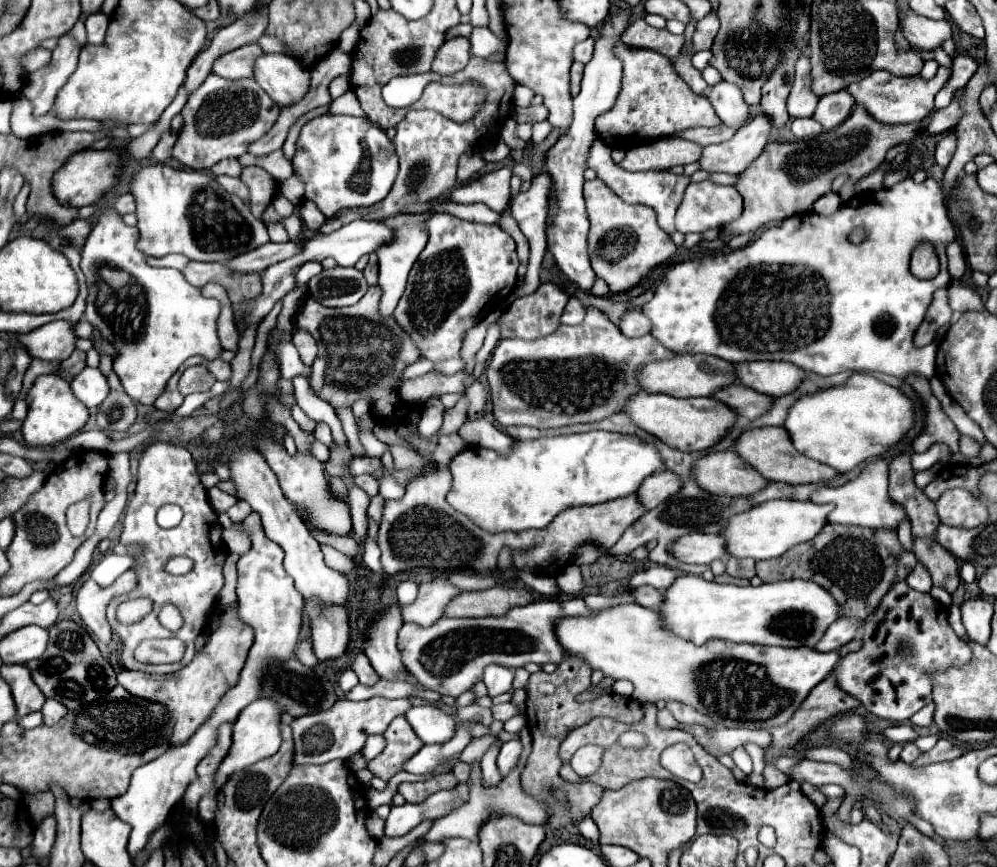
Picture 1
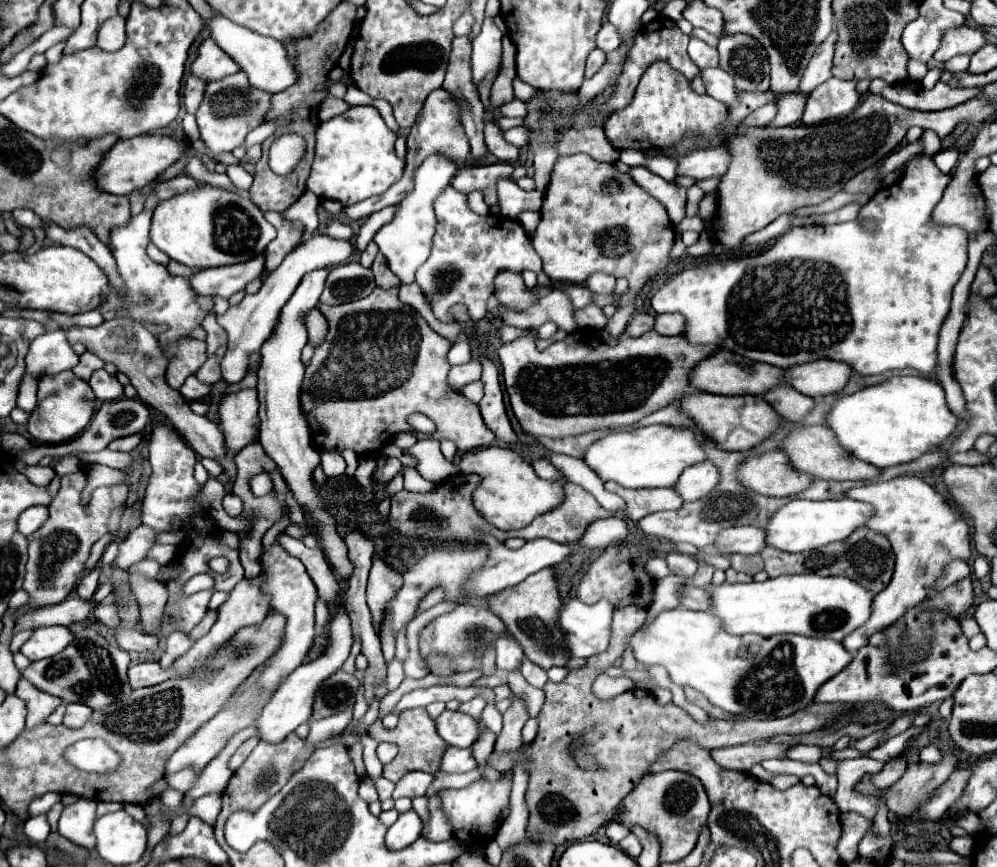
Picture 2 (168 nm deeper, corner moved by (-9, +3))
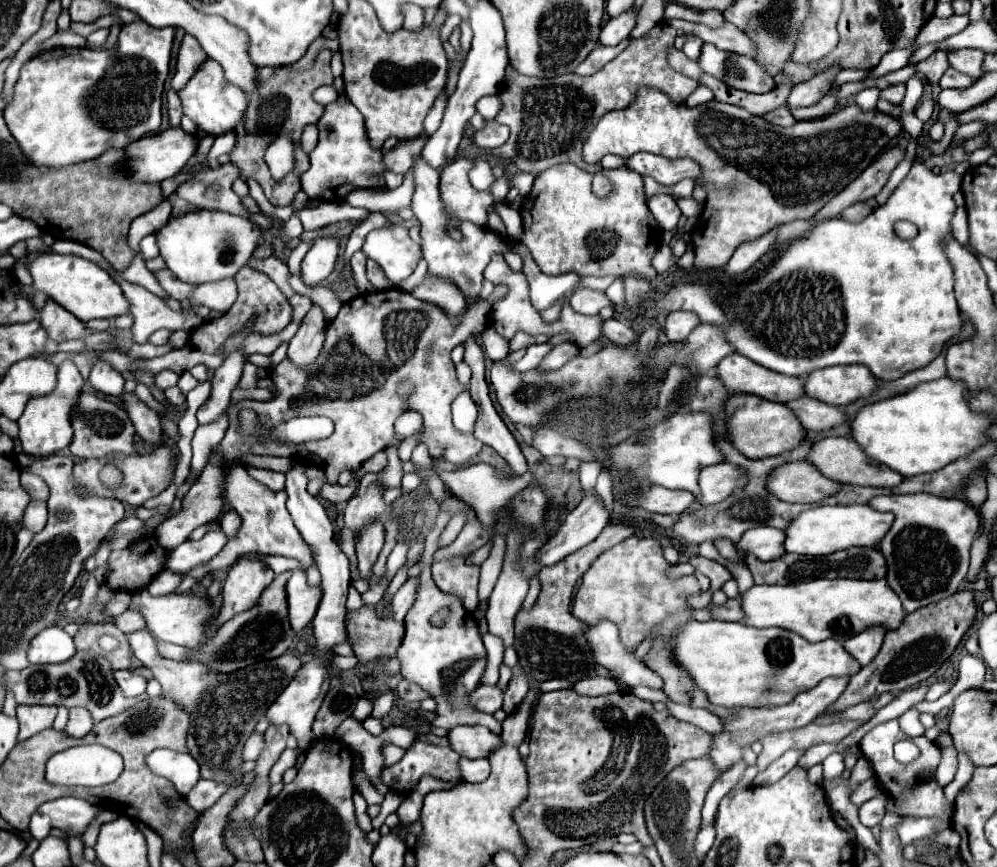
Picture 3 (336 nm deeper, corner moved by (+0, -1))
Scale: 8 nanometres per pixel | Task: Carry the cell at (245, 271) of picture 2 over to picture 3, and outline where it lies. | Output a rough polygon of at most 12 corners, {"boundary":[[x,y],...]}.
{"boundary":[[167,268],[157,272],[159,284],[175,300],[191,298],[195,284],[185,284]]}

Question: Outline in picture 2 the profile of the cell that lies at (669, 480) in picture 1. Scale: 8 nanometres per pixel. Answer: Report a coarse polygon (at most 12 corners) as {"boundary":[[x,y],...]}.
{"boundary":[[712,462],[686,468],[674,488],[684,502],[708,496],[720,470]]}

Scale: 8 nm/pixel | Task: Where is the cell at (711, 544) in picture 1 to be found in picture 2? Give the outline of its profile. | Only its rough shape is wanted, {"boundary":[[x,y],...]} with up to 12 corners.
{"boundary":[[736,526],[718,534],[726,554],[760,554],[766,532]]}

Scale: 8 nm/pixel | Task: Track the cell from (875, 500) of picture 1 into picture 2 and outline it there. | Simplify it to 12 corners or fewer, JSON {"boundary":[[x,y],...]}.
{"boundary":[[922,478],[852,488],[890,540],[892,580],[850,654],[930,598],[952,560],[968,562],[970,524]]}

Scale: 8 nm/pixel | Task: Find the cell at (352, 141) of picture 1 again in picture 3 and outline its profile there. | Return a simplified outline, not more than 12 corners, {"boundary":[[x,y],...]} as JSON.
{"boundary":[[331,102],[301,174],[311,200],[383,190],[383,152],[365,118]]}

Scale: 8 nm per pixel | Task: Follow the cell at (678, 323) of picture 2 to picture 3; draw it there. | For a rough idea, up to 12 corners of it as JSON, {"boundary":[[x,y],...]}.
{"boundary":[[671,312],[663,334],[669,342],[681,342],[699,324],[691,312]]}

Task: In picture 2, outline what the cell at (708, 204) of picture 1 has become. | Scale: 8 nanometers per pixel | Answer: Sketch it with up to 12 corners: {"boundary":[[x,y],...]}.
{"boundary":[[700,216],[684,218],[678,226],[680,232],[702,232],[704,222]]}

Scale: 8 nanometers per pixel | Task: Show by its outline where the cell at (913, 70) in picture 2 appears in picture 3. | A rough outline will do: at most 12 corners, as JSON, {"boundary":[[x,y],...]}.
{"boundary":[[865,88],[855,96],[855,104],[873,110],[879,88]]}

